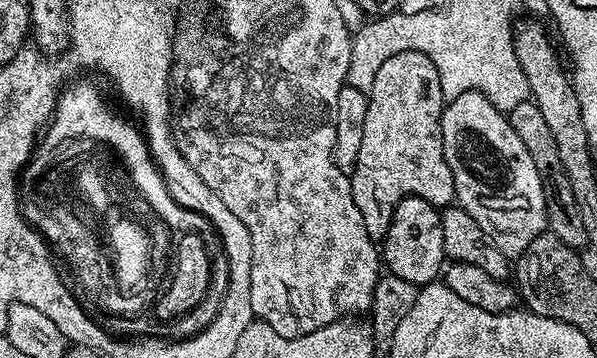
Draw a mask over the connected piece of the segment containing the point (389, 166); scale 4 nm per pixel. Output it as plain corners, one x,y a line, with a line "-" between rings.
418,51
392,55
383,65
379,65
367,98
369,104
367,117
363,121
363,142
359,145
359,161
349,184
355,205
359,205
359,213
363,213
363,225
367,225
367,233
373,240
381,241
389,232
389,223
401,201
414,195
434,205
452,204
455,199
455,181
451,177
451,165
447,165
447,157
443,153
441,114
445,111
447,100
439,85
439,73
426,55

